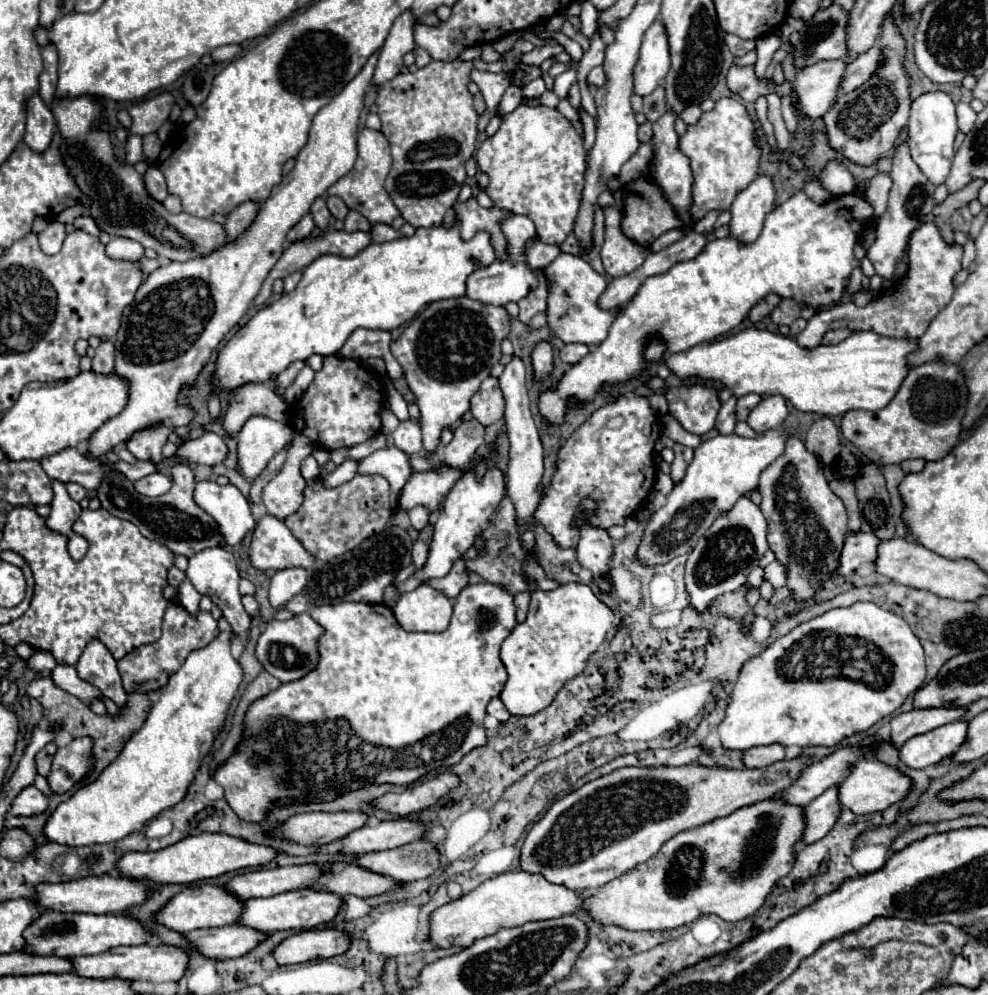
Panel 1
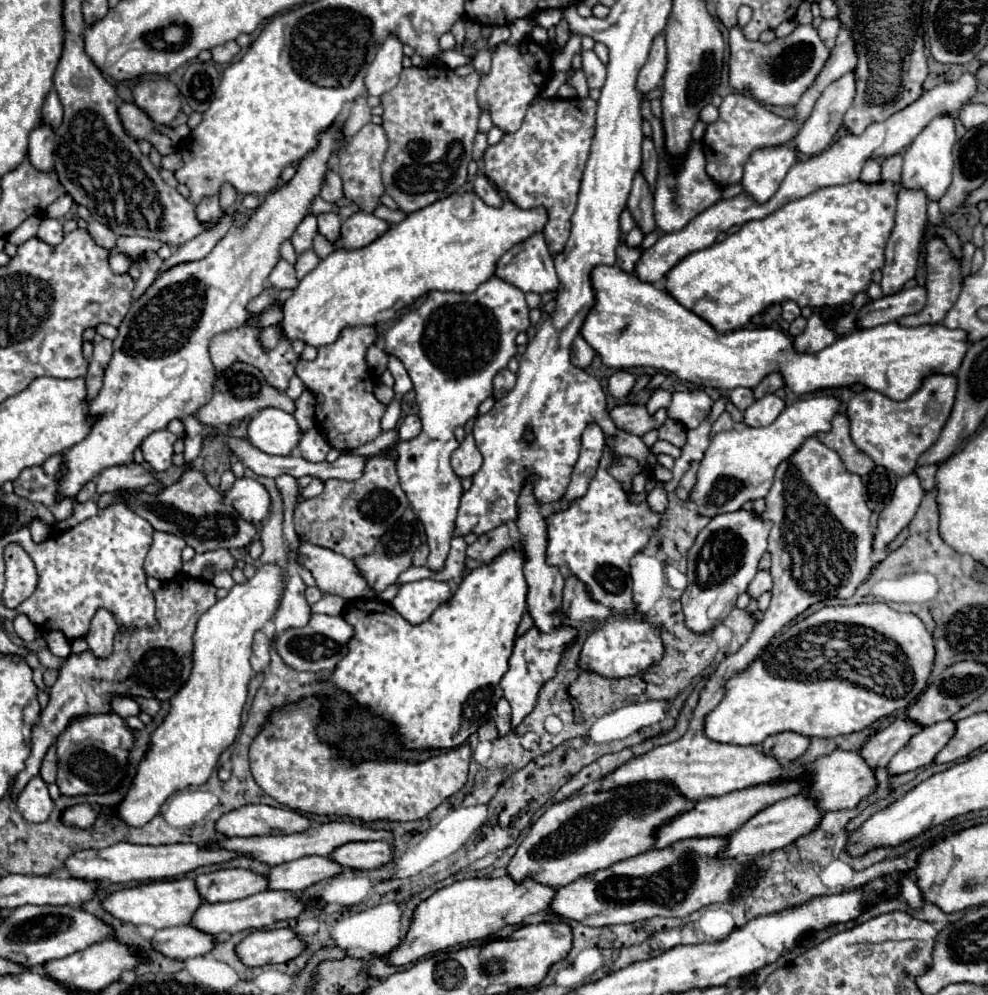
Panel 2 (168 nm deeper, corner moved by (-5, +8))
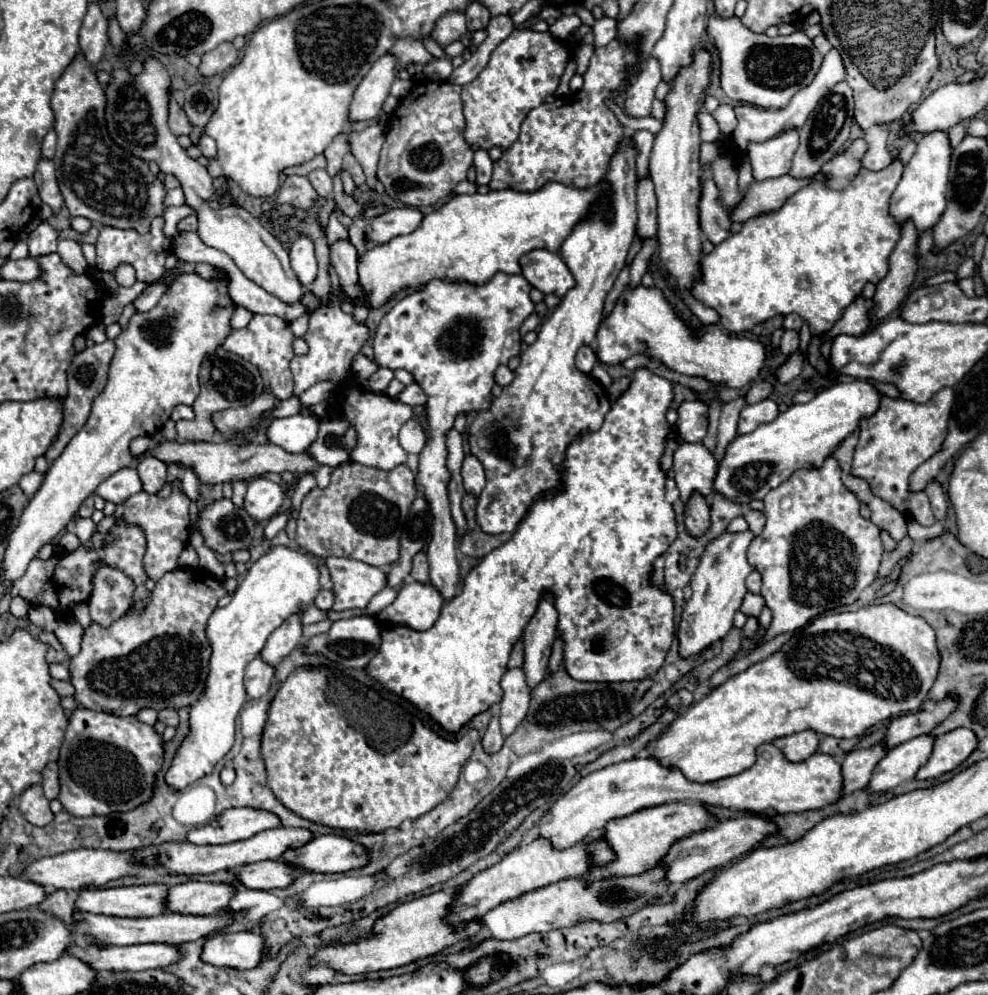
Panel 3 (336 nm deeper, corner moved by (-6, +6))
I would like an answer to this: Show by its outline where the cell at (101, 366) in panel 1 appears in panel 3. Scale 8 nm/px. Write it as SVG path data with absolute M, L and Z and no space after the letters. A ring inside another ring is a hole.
M105 341L105 343L99 343L99 345L93 345L81 353L77 353L77 357L73 359L73 365L69 367L69 373L67 373L67 383L69 383L69 393L67 393L67 399L65 399L65 407L63 407L63 427L59 431L59 437L55 439L55 443L49 447L49 451L45 453L45 457L49 461L57 459L61 455L61 451L65 449L65 445L69 443L69 439L85 425L87 417L89 417L89 411L91 411L91 403L93 399L105 389L105 381L107 381L107 369L109 369L109 361L115 353L115 343L113 341Z

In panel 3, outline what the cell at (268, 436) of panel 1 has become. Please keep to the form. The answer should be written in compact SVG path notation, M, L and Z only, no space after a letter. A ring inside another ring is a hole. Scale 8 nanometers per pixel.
M309 415L273 419L267 427L267 439L289 453L305 453L307 447L317 439L317 427L317 417Z

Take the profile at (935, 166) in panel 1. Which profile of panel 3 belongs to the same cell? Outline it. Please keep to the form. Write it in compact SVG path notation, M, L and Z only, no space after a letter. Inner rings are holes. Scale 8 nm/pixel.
M933 131L927 133L915 149L915 155L911 157L911 161L905 165L903 177L889 201L889 211L891 215L903 223L905 219L913 219L917 225L919 235L925 229L931 229L941 213L945 211L945 189L949 183L949 161L951 161L951 145L949 145L949 135L945 131Z

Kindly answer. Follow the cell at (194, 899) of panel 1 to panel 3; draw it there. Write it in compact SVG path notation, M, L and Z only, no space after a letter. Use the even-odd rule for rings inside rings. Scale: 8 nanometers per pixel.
M167 885L83 889L77 897L77 909L113 917L157 917L167 913L167 895Z

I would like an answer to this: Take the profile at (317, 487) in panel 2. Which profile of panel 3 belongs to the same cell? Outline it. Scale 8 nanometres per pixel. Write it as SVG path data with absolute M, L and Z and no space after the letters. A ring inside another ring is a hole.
M291 511L275 515L275 517L267 523L267 527L265 527L265 539L273 539L281 529L285 529L285 525L287 525L289 517L291 517Z

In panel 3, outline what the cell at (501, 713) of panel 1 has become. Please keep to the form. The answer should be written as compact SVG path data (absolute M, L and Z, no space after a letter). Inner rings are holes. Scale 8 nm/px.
M495 715L495 717L491 719L491 723L489 723L489 727L487 727L485 737L483 737L483 749L485 749L487 753L495 753L495 751L499 751L499 749L503 747L503 741L505 741L505 737L503 737L503 733L501 733L499 717Z

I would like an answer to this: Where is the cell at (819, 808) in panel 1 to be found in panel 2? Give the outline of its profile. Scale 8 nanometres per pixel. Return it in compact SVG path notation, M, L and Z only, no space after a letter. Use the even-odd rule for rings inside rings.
M794 795L788 799L782 799L766 809L762 809L760 813L756 813L754 817L750 817L738 831L730 833L726 839L726 847L724 851L720 851L720 859L730 859L730 857L756 857L762 853L770 853L774 849L782 849L790 843L794 843L798 837L810 833L812 829L816 829L816 825L822 819L822 811L818 811L816 803L806 797L806 795Z

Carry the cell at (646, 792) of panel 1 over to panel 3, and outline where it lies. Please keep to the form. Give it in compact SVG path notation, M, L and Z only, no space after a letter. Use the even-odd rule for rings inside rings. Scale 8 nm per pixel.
M537 837L529 841L525 847L513 849L505 859L501 859L497 865L477 873L461 891L459 897L453 903L453 911L449 913L449 923L461 923L469 921L475 917L483 917L489 909L495 909L497 905L505 901L513 901L533 889L541 889L545 885L553 885L561 879L569 877L581 877L585 875L593 865L601 867L611 863L615 857L611 845L605 841L605 837L595 837L595 839L583 839L575 843L569 849L555 849L549 839Z

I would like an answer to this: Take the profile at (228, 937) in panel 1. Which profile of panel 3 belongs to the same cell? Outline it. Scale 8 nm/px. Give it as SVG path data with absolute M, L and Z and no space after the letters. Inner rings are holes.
M141 943L127 947L105 947L97 949L91 945L89 949L81 949L79 945L71 945L67 953L79 957L89 963L95 971L113 969L113 971L143 971L143 969L165 969L177 961L181 961L181 951L171 943Z

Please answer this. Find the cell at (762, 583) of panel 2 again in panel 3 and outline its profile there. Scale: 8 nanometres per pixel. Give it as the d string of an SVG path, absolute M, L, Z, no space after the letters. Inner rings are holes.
M747 593L747 595L745 595L745 601L743 601L743 605L741 605L741 611L743 611L745 615L753 615L753 617L757 617L757 613L761 613L763 605L765 605L763 595Z

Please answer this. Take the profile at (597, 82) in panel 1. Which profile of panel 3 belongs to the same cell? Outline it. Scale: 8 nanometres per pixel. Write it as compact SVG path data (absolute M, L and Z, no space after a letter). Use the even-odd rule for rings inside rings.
M603 17L603 19L597 19L595 25L593 25L593 33L595 33L595 47L603 47L607 43L611 43L615 39L615 19L611 17Z

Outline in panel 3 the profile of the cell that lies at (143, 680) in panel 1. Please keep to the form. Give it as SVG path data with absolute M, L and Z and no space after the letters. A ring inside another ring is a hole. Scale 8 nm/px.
M175 569L165 573L153 589L151 603L143 615L131 615L115 621L109 627L89 625L83 635L81 651L69 663L71 685L75 687L75 701L81 707L113 713L113 715L135 715L143 707L165 709L165 707L187 707L201 695L205 677L209 671L209 641L205 639L205 621L217 607L217 601L225 595L223 583L207 573L195 569Z

